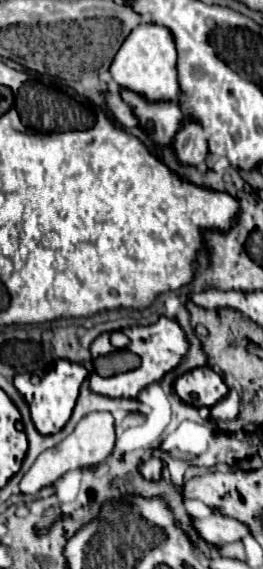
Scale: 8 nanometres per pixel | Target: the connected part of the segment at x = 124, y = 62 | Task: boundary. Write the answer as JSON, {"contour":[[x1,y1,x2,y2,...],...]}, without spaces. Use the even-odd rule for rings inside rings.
{"contour":[[140,23,120,45,112,65,110,65,112,81,122,87,142,95,148,101,172,101,178,95,178,79,176,79,176,47,172,35,166,27]]}

